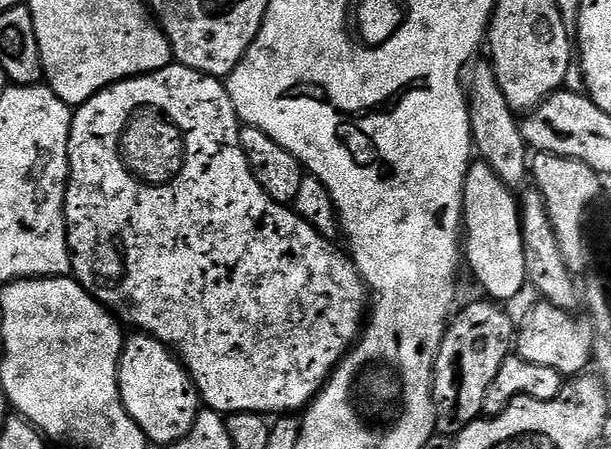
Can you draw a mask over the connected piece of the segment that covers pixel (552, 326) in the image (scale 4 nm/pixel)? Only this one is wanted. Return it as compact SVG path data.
M538 303L533 307L532 312L528 314L526 323L528 325L519 326L518 332L514 337L514 353L515 356L526 359L526 363L538 363L542 367L554 367L554 371L558 371L565 378L572 379L577 375L583 374L584 369L593 364L592 342L594 338L594 325L591 320L584 319L579 321L578 318L572 317L569 310L559 309L547 303Z

